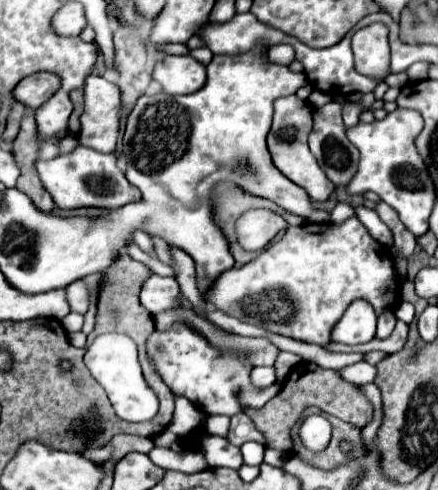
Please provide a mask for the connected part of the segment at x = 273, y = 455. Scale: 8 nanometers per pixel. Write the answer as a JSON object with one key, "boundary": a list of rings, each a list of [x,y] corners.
{"boundary":[[[274,448],[264,450],[264,462],[272,464],[272,466],[284,466],[286,456],[288,456],[286,452],[280,452],[280,450],[274,450]]]}

